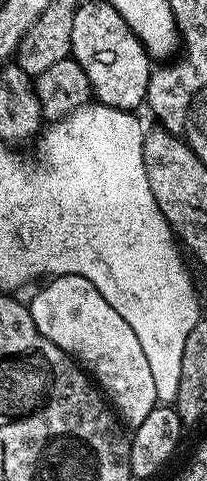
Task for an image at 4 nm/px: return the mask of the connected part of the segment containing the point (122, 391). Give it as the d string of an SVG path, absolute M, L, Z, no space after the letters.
M60 275L44 282L43 285L44 287L29 299L33 325L37 325L37 329L42 335L49 337L49 341L53 341L57 349L61 349L76 363L86 368L92 380L101 388L102 394L109 400L115 414L128 428L133 429L141 425L141 421L145 421L145 417L153 413L159 403L159 397L157 388L153 386L153 376L145 352L141 349L143 343L137 341L137 333L129 329L125 317L121 317L121 313L117 313L117 309L113 309L113 305L109 305L109 301L105 301L105 297L101 297L101 293L97 293L95 286L85 277Z

